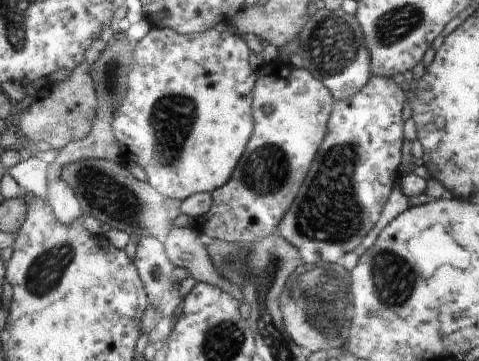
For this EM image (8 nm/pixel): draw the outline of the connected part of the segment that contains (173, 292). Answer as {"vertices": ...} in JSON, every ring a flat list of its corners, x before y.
{"vertices":[[141,236,134,259,140,276,144,276,144,284,148,284,147,296,152,296,151,304,159,308,163,317,171,316,178,306,182,306,185,296,180,294,177,266,167,255,163,240]]}

